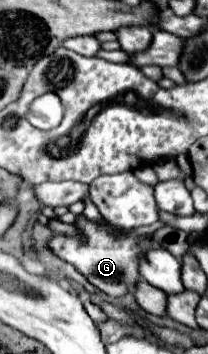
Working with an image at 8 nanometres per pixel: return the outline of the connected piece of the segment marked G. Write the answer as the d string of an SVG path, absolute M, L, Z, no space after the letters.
M78 215L74 221L74 227L80 231L80 237L68 237L64 233L54 233L48 247L50 251L72 263L96 289L110 297L124 297L130 293L130 289L136 289L136 283L140 281L138 265L146 257L150 249L162 249L158 241L154 241L152 235L126 235L126 229L116 229L110 223L98 225L88 221L84 215Z

